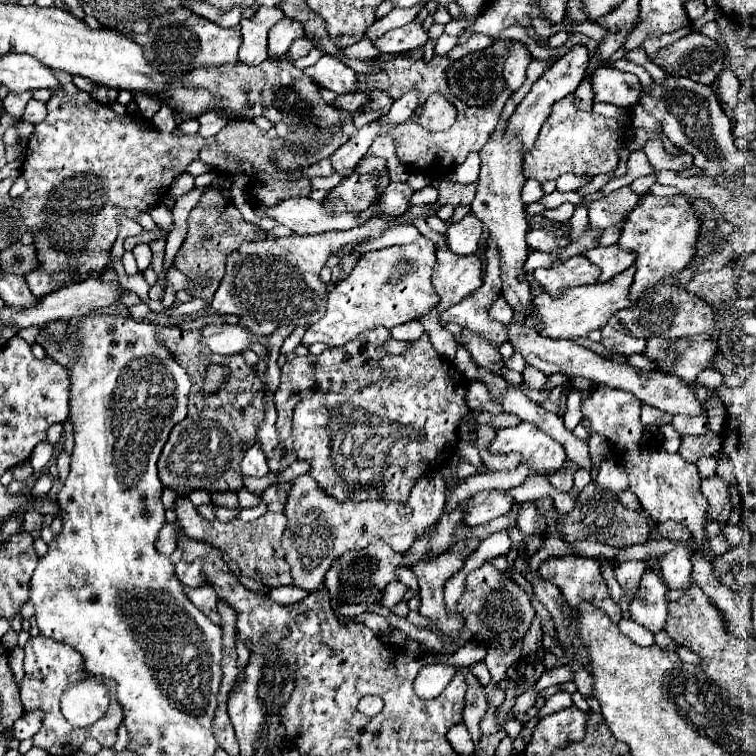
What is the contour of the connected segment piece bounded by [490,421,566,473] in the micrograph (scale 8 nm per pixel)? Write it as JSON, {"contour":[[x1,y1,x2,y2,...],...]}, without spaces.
{"contour":[[520,421,516,427,504,427,498,431,490,453,510,451,520,453,522,461,530,465,532,473,554,473,562,469,566,461,564,447,528,421]]}

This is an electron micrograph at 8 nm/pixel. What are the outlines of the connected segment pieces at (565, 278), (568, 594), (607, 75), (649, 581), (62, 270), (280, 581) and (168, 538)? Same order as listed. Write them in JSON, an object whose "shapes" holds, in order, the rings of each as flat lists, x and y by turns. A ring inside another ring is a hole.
{"shapes":[[[576,255,564,261,558,261,556,265,548,269,536,269,534,279,540,283,540,287,556,297,566,289,578,287,578,285,592,285,598,281,598,267,590,263,584,255]],[[574,555,574,557,552,557,552,559,546,559,540,569,538,569,538,575,550,583,554,583,564,599,570,603,570,607,576,611,578,609,578,603,582,601,588,601,592,603,594,607,600,607,610,620,617,624,622,618,622,611,619,605,616,605,612,599,610,599,610,593,608,593,608,585,606,585,606,579,602,577,602,569,600,569,600,563,598,559,592,559,592,557,580,557,580,555]],[[600,65,590,73,590,79,594,101,612,103,616,107,634,107,638,103,640,83,636,75]],[[648,569,638,585,638,595,629,606,630,618,656,634,664,629,668,603,664,581]],[[54,71,54,75,58,75,62,91,50,91,52,97,46,103,48,115,30,135,22,167,28,189,14,199,14,207,20,211,28,231,34,233,38,267,26,275,26,283,38,299,70,285,82,273,90,273,86,279,100,277,110,263,110,249,118,237,120,219,138,219,140,213,148,213,162,203,172,181,186,173,186,167,198,159,200,149,206,145,198,135,182,135,178,131,162,133,150,123,150,119,138,113,118,115,112,107,98,103,88,93,80,91,72,83,72,75,66,75,66,71]],[[186,495,176,497,174,513,176,513,178,527,184,531,186,537,208,543,208,545,228,553,228,557,240,567,240,571,246,577,250,577,270,589,290,585,290,569,288,569,288,563,286,563,286,559,282,555,282,547,280,547,280,537,282,537,282,531,286,529,284,513,268,511,266,515,262,515,250,523,244,523,242,519,234,519,232,523,220,523,220,521,210,523,210,521,202,519,198,509,192,505,192,501]],[[164,523,164,527,160,529,158,533,158,539,156,539,156,549,170,557,176,549,176,543,178,543,178,537,176,537,176,523]]]}

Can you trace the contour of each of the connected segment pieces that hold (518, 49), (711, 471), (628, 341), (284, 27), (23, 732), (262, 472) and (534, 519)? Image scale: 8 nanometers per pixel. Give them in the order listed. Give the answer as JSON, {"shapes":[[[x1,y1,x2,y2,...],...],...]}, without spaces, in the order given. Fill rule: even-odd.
{"shapes":[[[514,41,510,45,510,55,504,63,504,79,506,79,506,87,510,89,510,93,516,93,524,85,528,63,530,63,530,55,526,47]],[[702,457,702,459,698,459,696,467,698,467,700,477,716,475,716,459,714,459,714,457]],[[606,325,602,329,602,345,614,353,642,353,644,351,644,339,634,339,628,333,616,331,614,327]],[[294,19,278,21,268,33,268,57,280,57,286,53,286,47,298,37,304,37,300,23,294,23]],[[34,711,34,713,26,713,24,717,16,719,12,725,12,739,22,741,22,739,32,739,32,735,40,729,40,721,42,721,42,713]],[[256,441,254,445,250,445,244,453,242,459,242,475,252,475,252,477,266,477,268,475,268,463,266,463,266,455,262,453,260,443]],[[528,501,528,503,524,503,524,505,522,505,516,527,520,529,520,533,522,533,524,537,540,535,540,531,538,531,538,511,536,511,534,503,530,503,530,501]]]}

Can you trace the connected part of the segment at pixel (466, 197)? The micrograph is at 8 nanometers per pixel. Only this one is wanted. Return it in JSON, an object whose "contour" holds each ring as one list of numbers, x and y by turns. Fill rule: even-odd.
{"contour":[[440,183,440,199,434,203,436,207,442,205,470,205,474,199,474,183,458,185,458,183]]}

